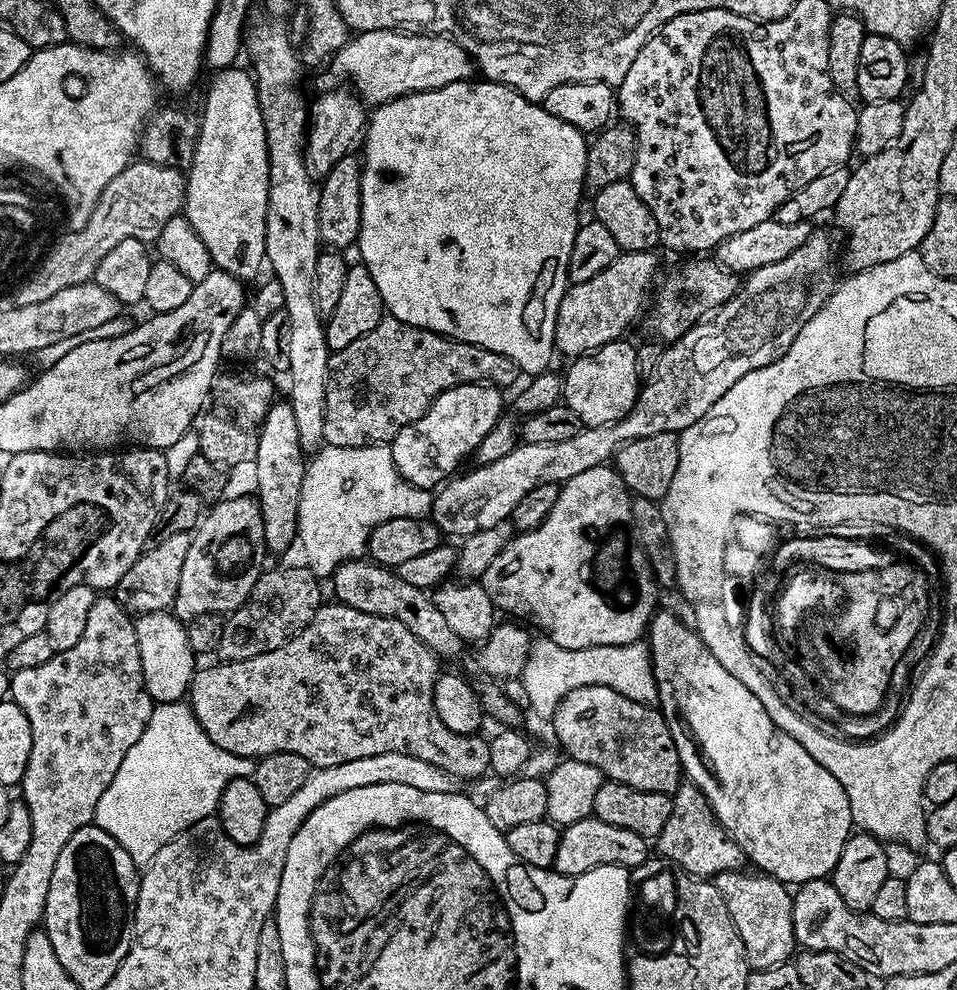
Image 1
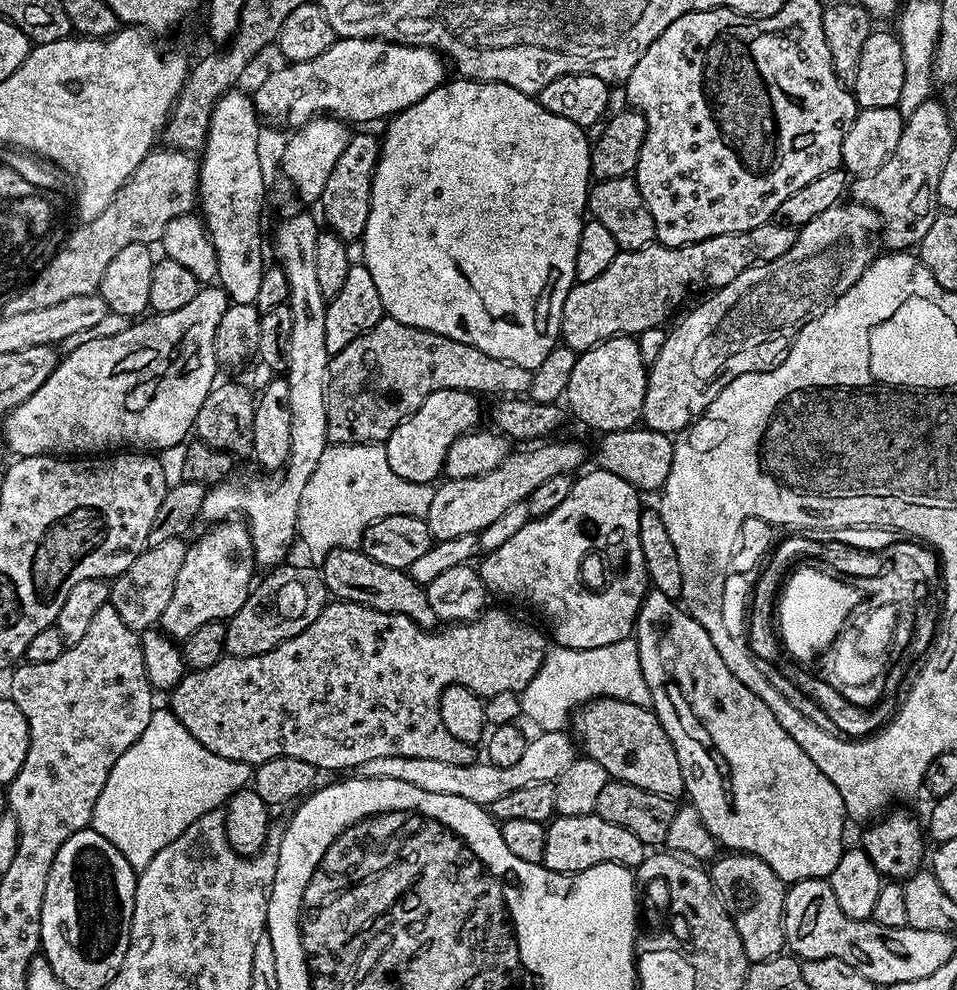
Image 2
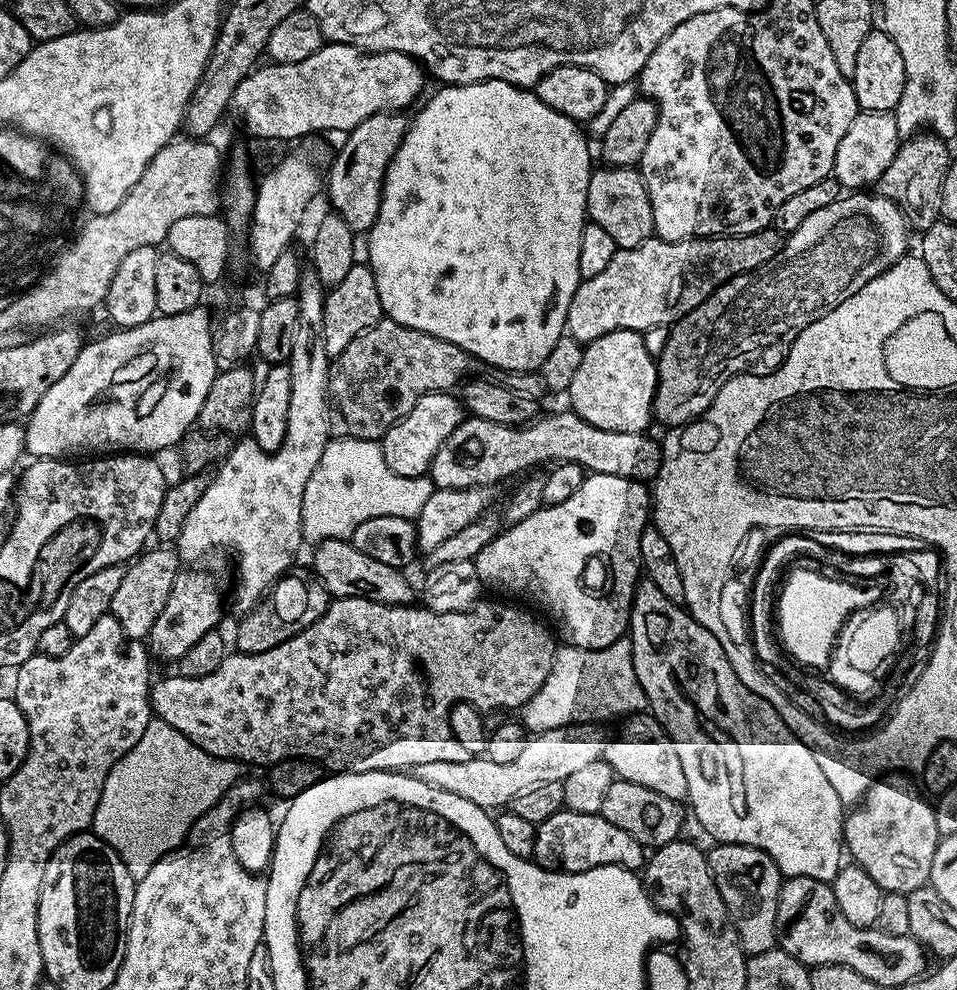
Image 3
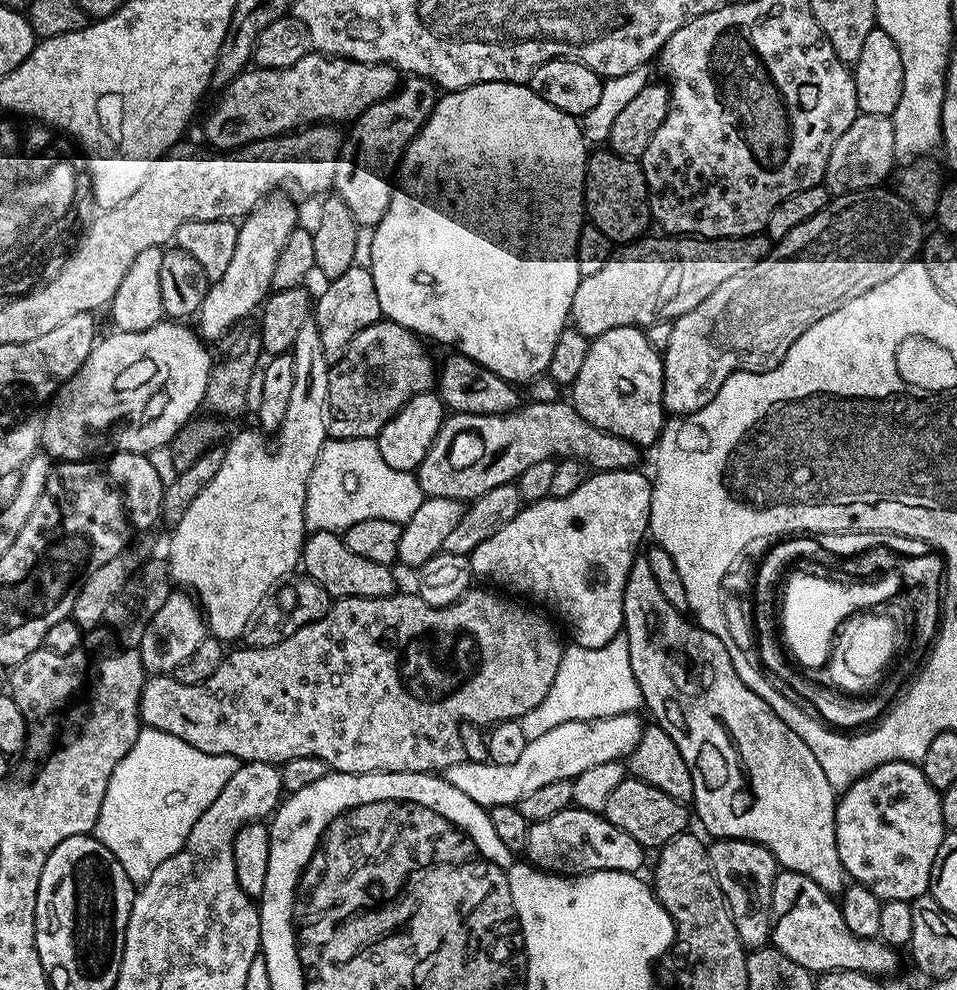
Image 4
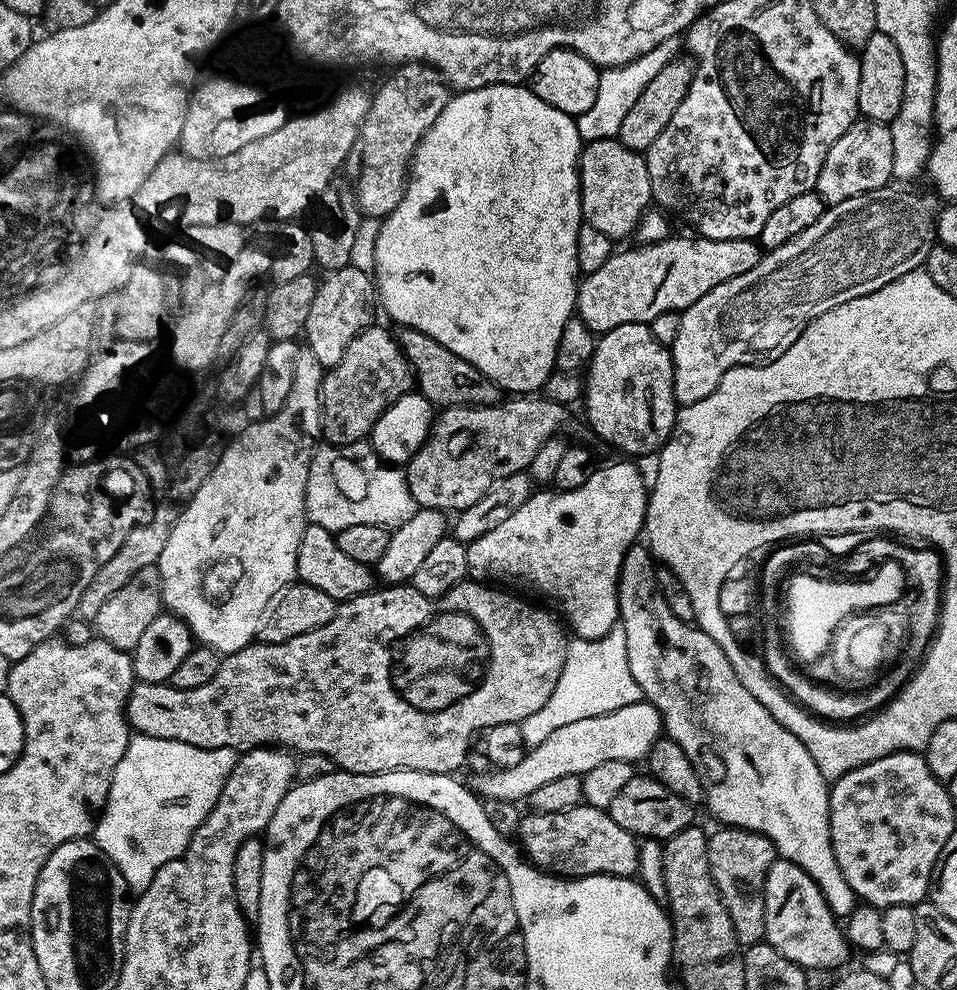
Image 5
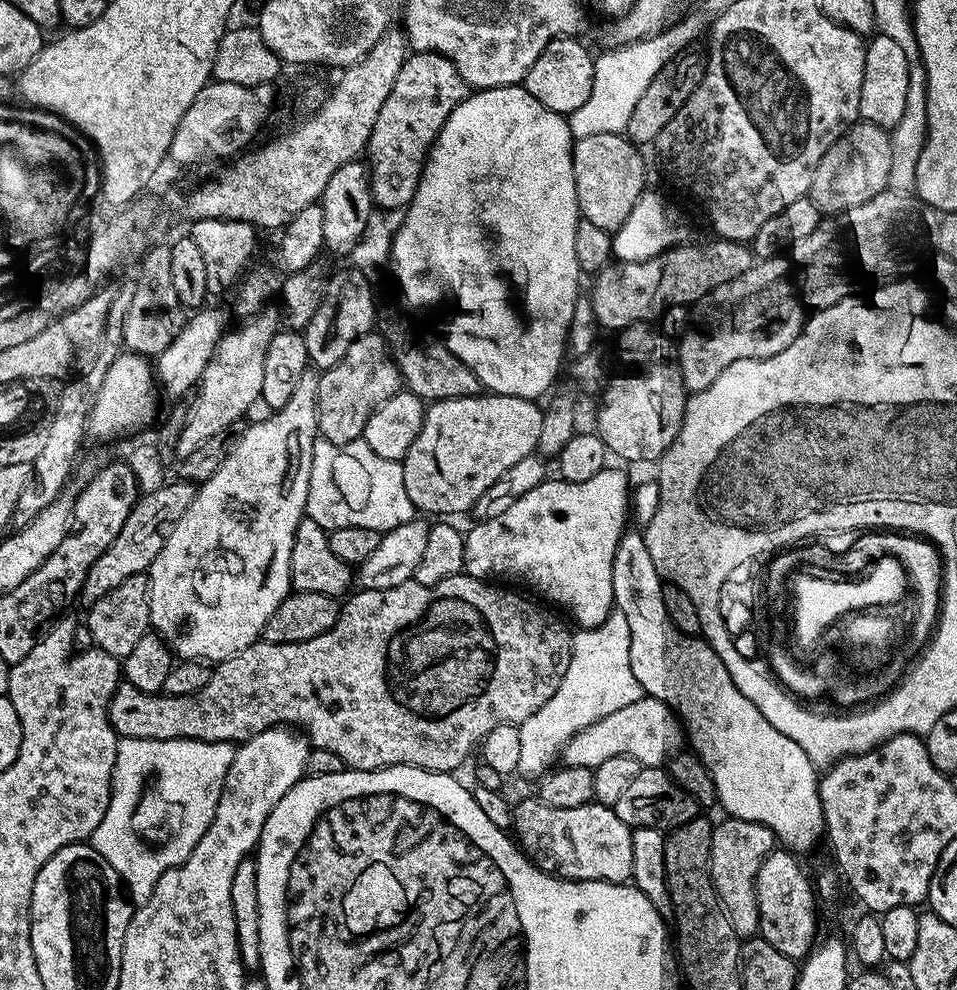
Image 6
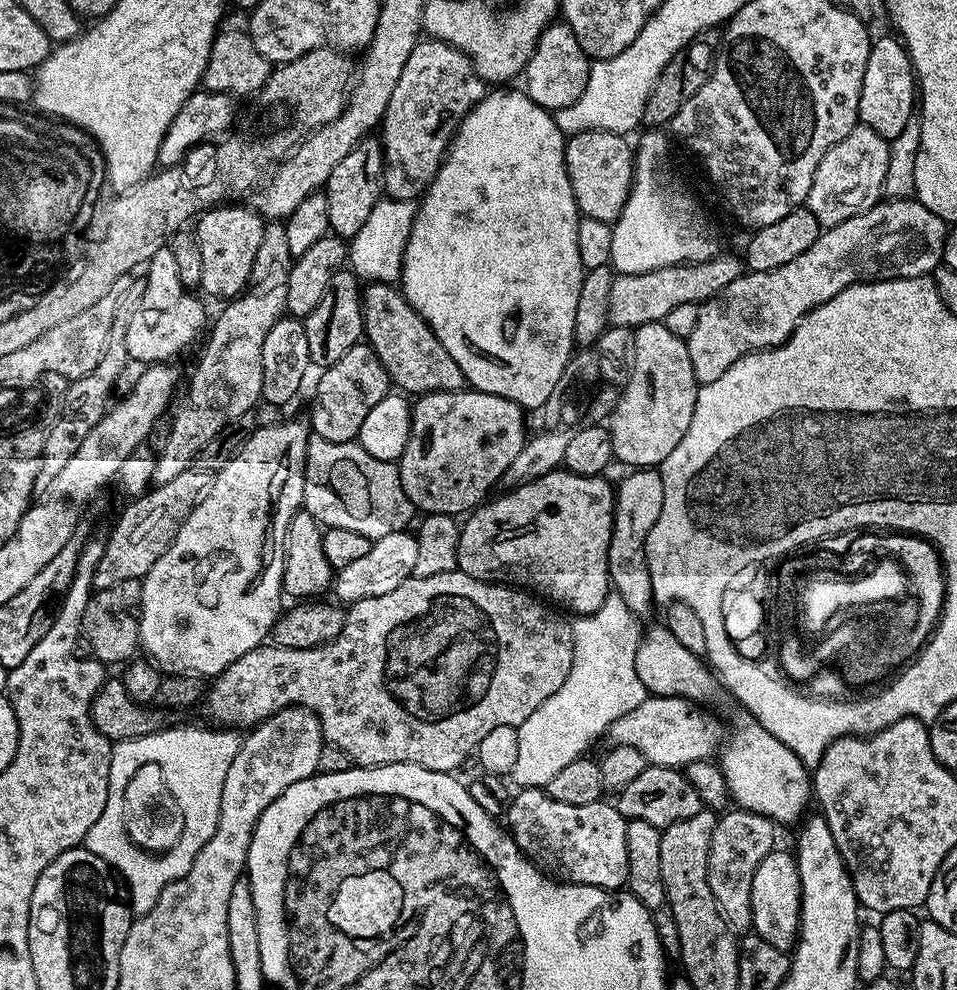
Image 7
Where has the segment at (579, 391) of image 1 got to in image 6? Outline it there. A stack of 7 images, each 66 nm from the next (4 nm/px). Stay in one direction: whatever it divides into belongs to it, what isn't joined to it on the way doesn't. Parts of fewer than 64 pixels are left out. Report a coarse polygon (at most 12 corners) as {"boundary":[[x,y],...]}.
{"boundary":[[648,322],[619,336],[594,428],[615,459],[656,462],[690,395]]}

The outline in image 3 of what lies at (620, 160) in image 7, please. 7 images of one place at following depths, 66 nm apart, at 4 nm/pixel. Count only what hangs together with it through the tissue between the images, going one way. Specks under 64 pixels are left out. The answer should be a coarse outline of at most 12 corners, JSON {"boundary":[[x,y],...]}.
{"boundary":[[597,167],[587,219],[617,248],[653,239],[654,210],[636,168]]}

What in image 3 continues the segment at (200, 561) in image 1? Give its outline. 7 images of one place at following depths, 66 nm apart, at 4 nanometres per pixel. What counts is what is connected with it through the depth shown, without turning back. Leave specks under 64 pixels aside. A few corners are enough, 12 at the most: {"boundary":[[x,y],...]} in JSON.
{"boundary":[[200,570],[170,586],[146,647],[179,662],[220,620],[220,588]]}

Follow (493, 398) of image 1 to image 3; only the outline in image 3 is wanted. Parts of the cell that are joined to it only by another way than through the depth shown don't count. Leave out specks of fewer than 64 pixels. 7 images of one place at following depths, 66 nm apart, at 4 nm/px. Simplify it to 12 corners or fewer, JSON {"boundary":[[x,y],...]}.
{"boundary":[[451,391],[427,392],[382,437],[394,474],[423,476],[466,419]]}

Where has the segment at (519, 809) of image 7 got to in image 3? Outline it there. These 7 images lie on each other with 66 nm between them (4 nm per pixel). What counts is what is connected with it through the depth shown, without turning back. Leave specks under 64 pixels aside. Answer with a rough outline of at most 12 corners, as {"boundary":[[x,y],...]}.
{"boundary":[[598,814],[536,825],[531,859],[549,872],[640,870],[646,849]]}

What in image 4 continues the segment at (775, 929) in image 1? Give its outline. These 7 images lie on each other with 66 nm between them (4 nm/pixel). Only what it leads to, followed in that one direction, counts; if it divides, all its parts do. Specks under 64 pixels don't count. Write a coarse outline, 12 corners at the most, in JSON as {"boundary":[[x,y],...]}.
{"boundary":[[716,838],[708,861],[745,949],[772,934],[774,854]]}

